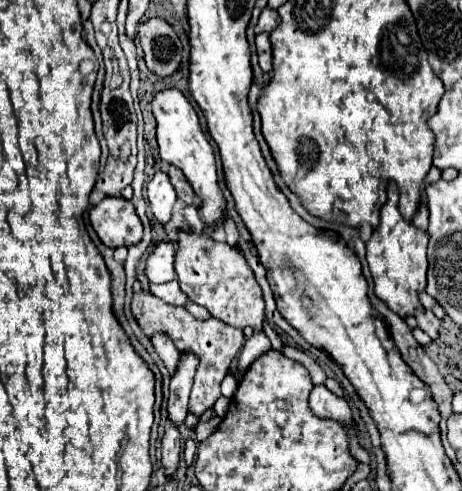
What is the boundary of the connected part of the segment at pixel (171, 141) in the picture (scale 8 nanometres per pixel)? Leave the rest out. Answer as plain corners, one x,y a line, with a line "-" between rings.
164,89
158,91
152,99
152,113
156,119
156,137
158,137
158,147
160,147
160,157
168,161
170,165
176,165
178,169
184,171
186,179
194,187
196,195
202,199
202,209
200,215
206,223
216,225
216,221
222,219
222,211
226,207
226,201
220,193
218,187
218,175
216,175
216,163
214,163
214,149
208,143
200,121
198,113
194,111
192,103
186,99
186,95
176,89

